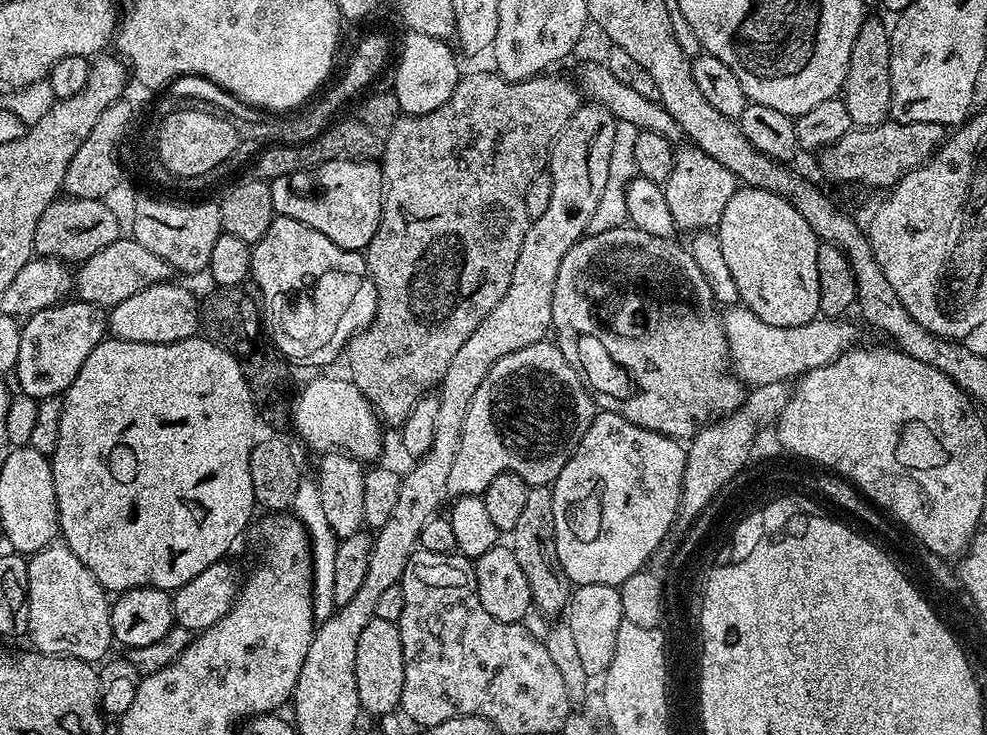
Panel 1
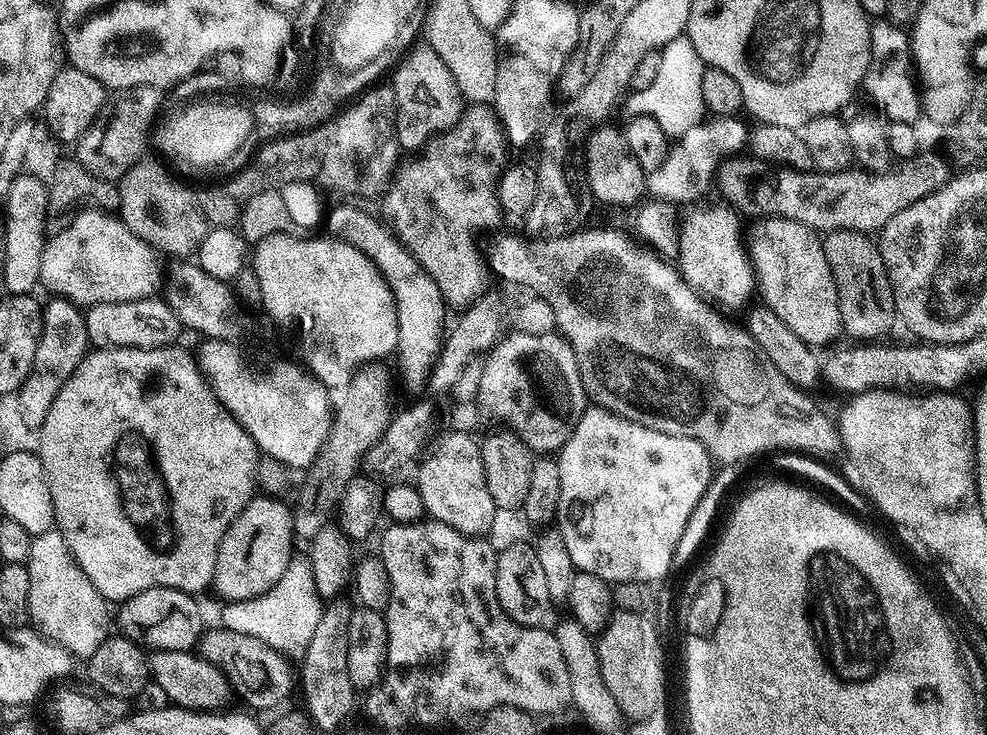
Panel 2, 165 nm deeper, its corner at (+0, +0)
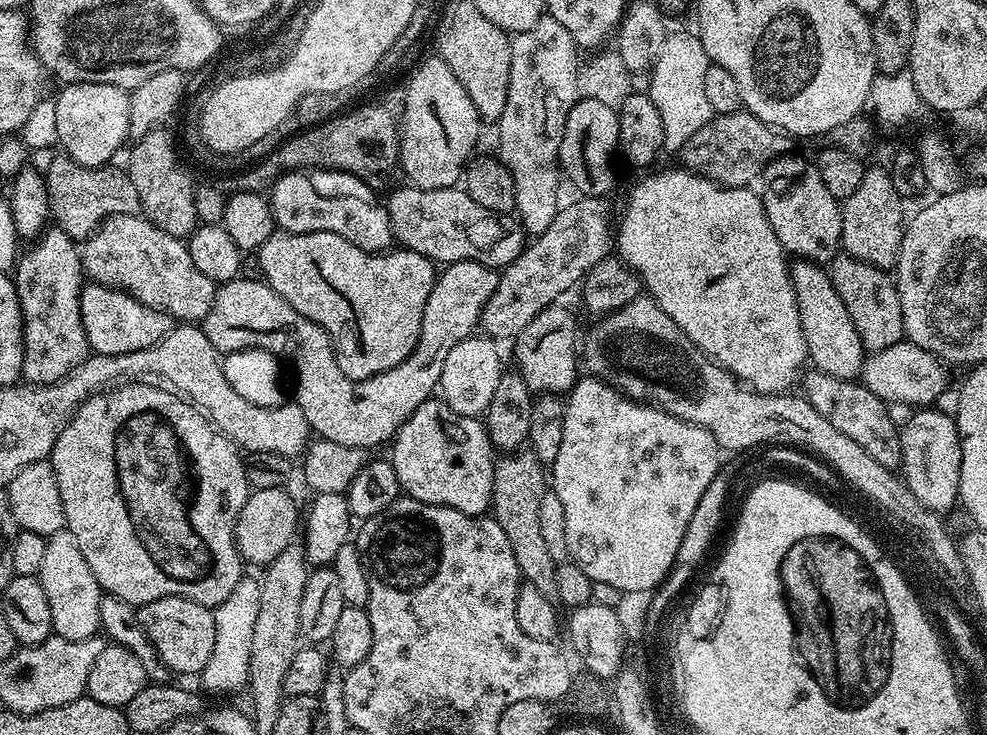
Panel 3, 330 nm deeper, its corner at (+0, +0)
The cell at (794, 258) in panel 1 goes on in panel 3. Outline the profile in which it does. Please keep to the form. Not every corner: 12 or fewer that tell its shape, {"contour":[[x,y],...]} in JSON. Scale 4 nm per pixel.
{"contour":[[821,265],[790,271],[811,367],[856,380],[866,353]]}

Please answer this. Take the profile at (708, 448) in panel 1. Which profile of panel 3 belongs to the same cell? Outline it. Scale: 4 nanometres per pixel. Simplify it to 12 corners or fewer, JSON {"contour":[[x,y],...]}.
{"contour":[[903,340],[867,355],[860,380],[887,404],[930,406],[949,365]]}

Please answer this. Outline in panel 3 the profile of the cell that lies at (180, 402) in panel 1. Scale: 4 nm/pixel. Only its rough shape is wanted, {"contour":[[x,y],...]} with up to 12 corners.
{"contour":[[152,382],[52,447],[101,589],[215,610],[242,579],[245,457]]}

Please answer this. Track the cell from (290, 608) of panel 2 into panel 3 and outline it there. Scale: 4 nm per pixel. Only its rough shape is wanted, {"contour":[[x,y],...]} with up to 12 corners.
{"contour":[[242,578],[212,613],[205,693],[248,683],[260,580]]}

